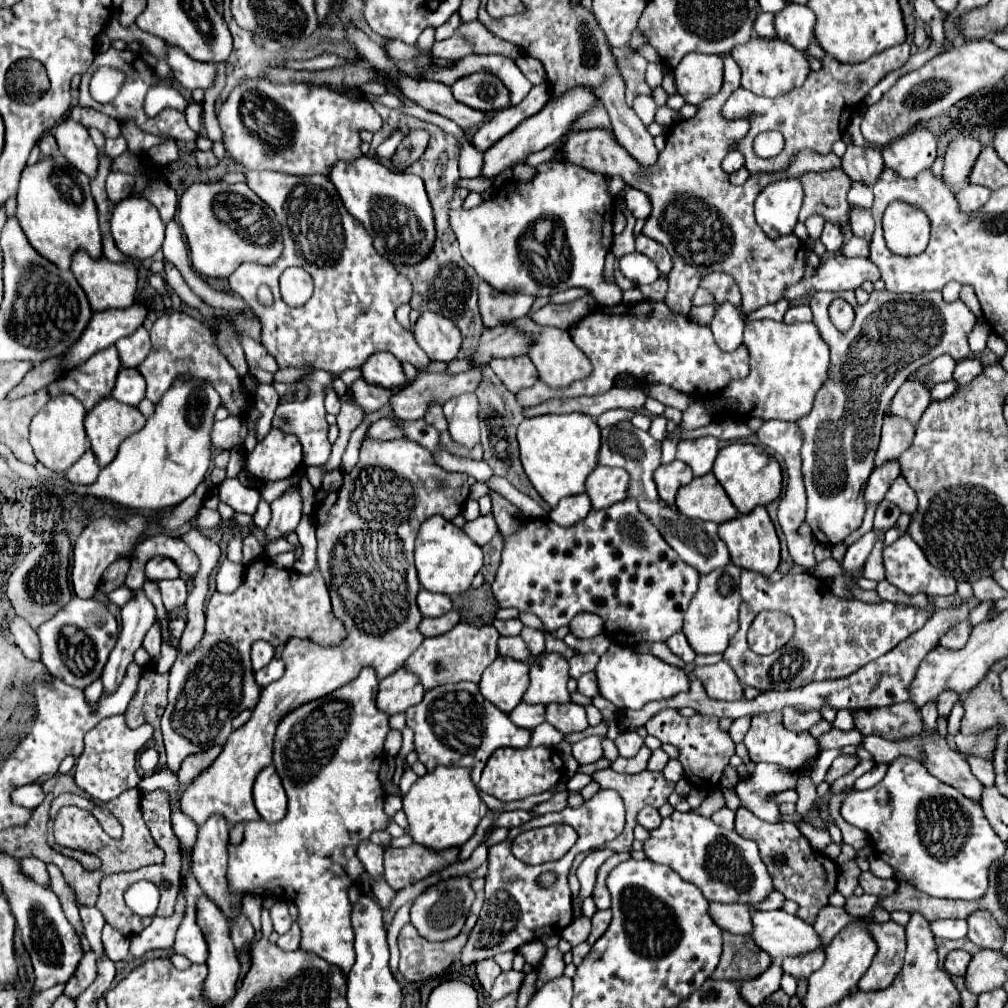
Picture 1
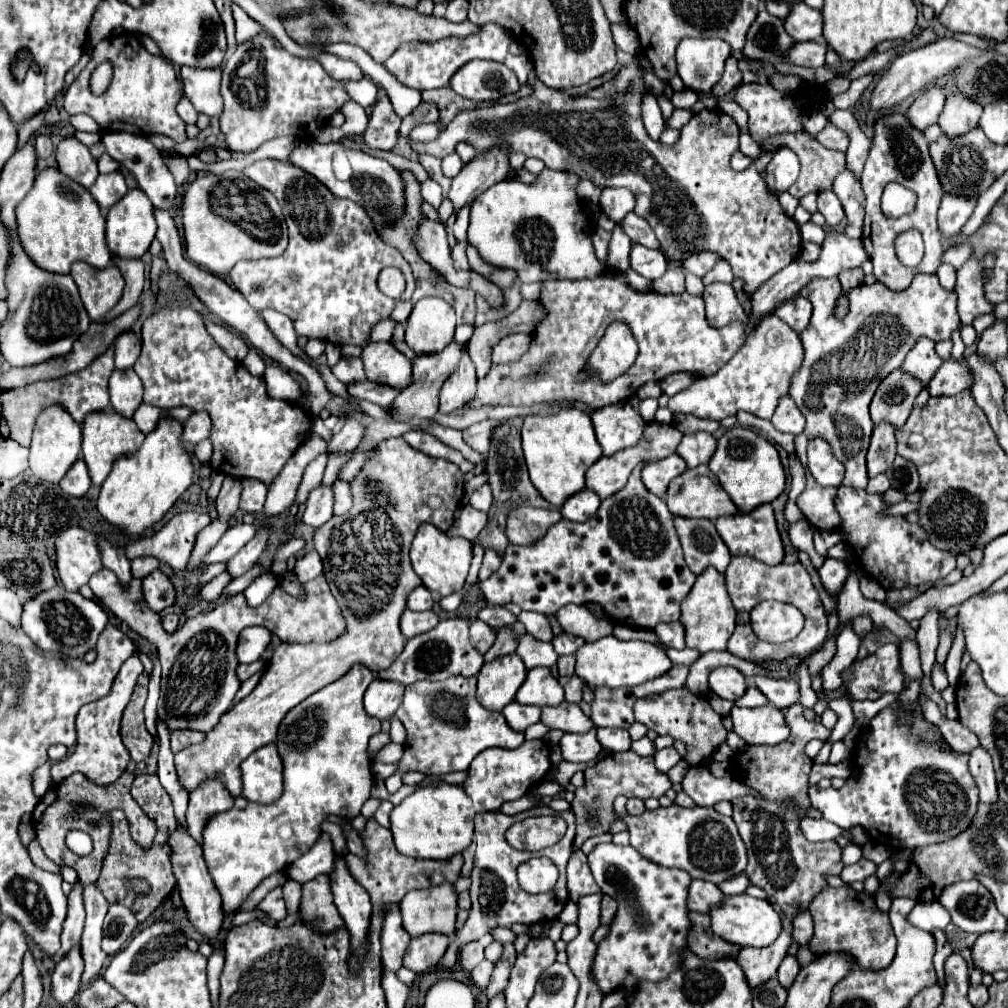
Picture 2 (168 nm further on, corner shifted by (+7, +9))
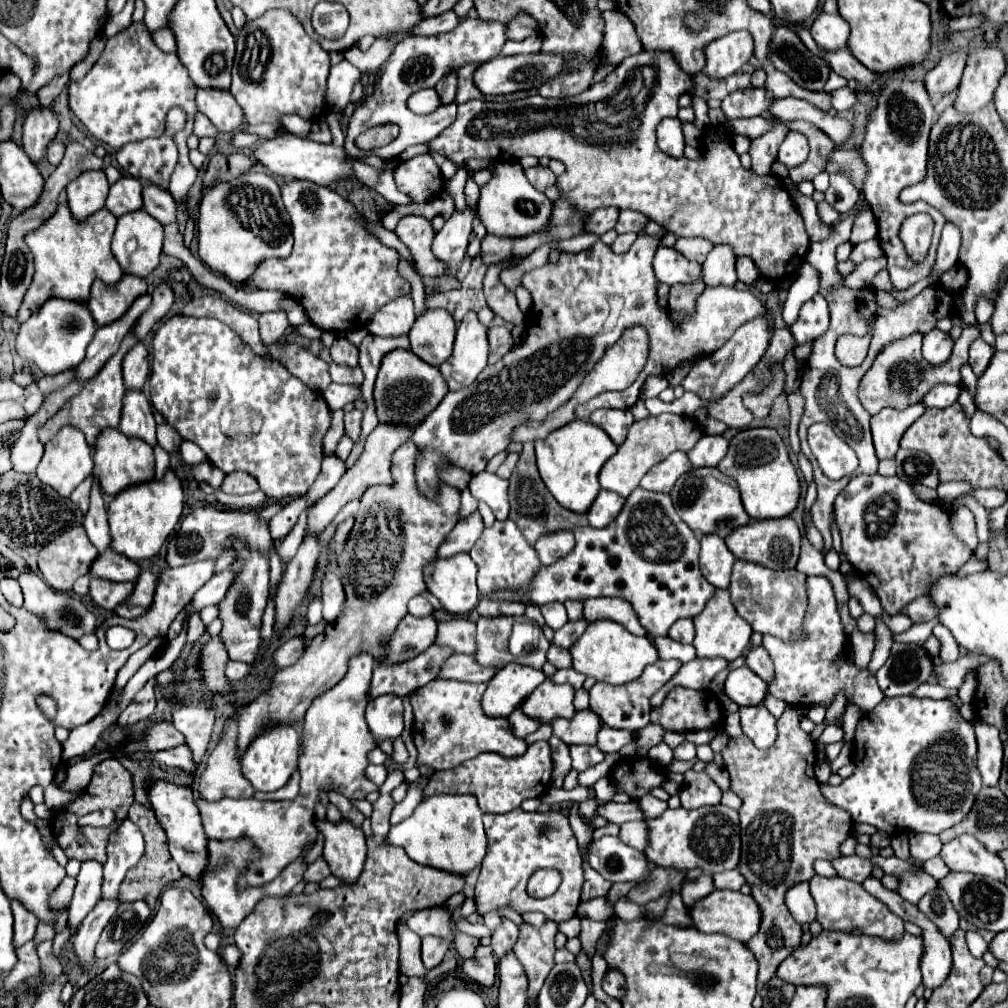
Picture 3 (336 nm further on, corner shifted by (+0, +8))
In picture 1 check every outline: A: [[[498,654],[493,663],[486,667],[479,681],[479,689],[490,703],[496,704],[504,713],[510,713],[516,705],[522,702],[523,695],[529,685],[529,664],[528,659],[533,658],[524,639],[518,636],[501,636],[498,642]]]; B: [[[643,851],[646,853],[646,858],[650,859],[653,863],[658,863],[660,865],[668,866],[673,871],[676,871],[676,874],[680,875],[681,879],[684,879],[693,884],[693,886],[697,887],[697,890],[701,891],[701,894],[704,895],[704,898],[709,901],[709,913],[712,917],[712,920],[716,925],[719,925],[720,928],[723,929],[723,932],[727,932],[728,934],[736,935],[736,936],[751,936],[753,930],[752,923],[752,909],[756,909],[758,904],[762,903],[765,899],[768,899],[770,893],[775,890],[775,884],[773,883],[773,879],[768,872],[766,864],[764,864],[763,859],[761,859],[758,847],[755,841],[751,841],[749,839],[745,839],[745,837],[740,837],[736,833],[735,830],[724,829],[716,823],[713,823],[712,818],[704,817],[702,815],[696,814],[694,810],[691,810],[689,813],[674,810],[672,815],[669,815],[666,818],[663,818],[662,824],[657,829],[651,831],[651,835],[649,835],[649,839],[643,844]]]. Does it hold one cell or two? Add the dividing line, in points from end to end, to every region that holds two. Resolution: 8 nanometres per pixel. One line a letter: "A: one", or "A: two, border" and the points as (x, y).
A: two, border (499, 655), (502, 654), (526, 662)
B: two, border (709, 902), (740, 902), (752, 908)

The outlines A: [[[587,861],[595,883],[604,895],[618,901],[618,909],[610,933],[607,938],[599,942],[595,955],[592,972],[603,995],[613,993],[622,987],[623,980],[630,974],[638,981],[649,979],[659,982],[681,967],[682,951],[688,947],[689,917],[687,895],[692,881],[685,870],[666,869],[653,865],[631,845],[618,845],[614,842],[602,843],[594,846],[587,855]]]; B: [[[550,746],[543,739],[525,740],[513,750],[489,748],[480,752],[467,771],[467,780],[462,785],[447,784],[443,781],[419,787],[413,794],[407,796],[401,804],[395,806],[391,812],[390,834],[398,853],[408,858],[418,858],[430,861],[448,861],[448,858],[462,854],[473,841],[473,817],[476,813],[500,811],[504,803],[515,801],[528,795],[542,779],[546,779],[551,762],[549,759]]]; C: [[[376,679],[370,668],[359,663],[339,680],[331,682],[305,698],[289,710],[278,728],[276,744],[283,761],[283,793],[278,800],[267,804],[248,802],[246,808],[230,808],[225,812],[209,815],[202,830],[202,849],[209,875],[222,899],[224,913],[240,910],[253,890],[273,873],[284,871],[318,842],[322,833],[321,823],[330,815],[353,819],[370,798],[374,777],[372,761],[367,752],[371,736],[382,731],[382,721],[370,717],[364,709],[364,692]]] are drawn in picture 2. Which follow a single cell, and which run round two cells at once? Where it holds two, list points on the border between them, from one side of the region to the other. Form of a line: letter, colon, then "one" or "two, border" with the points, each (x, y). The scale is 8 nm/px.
A: one
B: two, border (462, 785), (461, 787), (470, 798), (476, 812)
C: one

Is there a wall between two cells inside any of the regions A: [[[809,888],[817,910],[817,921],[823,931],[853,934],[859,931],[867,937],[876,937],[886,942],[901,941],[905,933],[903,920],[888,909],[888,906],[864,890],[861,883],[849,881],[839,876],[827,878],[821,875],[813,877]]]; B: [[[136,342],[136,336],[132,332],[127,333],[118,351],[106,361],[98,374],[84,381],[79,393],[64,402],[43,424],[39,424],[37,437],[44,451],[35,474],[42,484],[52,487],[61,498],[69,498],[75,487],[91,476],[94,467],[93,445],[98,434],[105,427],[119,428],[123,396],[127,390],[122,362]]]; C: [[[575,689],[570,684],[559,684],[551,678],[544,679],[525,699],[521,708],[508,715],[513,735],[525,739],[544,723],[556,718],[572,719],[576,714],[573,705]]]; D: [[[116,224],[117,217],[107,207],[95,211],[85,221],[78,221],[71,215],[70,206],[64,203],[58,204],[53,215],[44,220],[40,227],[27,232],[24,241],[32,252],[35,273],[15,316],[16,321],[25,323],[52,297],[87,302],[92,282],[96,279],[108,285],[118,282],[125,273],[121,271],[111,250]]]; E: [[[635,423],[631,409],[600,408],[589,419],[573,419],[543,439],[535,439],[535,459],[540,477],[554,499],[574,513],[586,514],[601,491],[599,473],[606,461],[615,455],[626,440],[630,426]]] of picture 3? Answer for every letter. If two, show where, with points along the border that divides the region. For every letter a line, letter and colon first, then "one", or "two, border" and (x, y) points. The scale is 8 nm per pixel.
A: one
B: two, border (43, 444), (62, 426), (73, 425), (92, 446)
C: two, border (521, 707), (521, 710), (529, 717), (535, 717), (543, 723)
D: one
E: two, border (587, 419), (596, 424), (617, 446)

